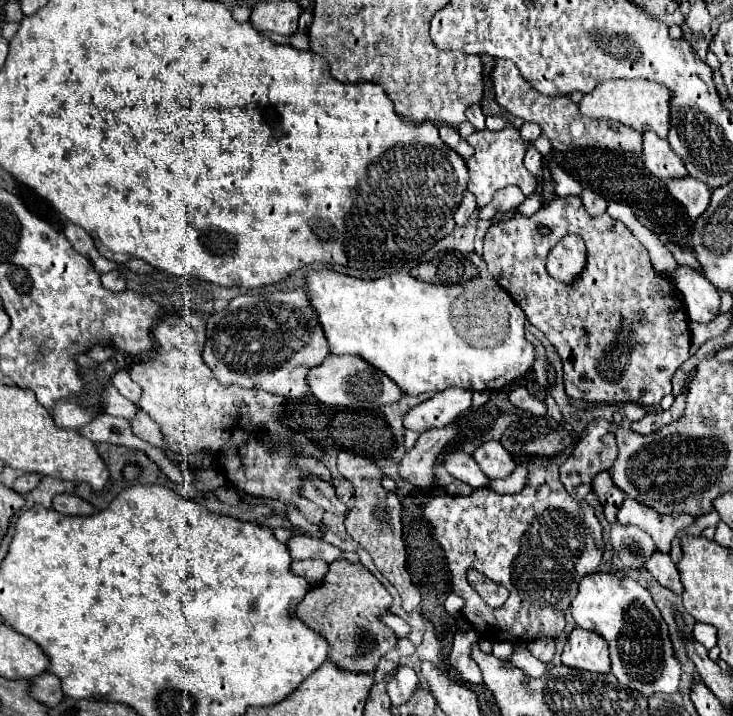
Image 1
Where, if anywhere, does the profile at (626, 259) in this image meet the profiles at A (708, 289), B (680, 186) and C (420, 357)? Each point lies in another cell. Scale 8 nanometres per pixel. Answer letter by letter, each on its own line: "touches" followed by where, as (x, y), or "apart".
A: touches (682, 297)
B: apart
C: touches (509, 294)

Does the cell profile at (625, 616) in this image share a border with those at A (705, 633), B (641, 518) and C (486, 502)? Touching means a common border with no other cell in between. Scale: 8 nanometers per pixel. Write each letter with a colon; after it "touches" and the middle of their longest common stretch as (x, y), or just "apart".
A: apart
B: apart
C: touches (578, 586)

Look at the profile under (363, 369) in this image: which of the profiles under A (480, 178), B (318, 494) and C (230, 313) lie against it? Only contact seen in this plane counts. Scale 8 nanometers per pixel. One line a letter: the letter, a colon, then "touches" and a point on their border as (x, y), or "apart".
A: apart
B: apart
C: touches (310, 370)

